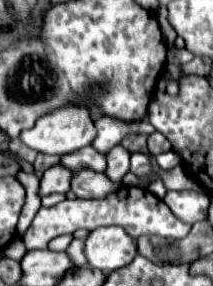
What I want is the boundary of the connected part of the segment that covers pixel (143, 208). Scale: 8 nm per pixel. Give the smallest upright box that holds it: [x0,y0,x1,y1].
[22,185,192,251]

